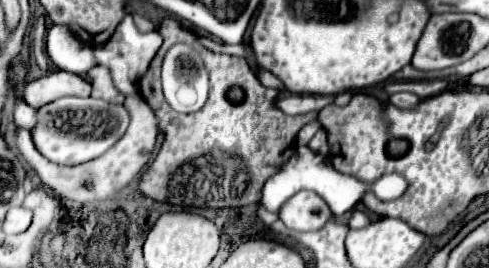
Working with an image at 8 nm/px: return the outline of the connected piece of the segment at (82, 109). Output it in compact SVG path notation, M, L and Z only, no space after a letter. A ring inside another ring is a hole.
M61 97L37 109L37 123L31 129L33 143L45 159L61 165L81 165L103 155L113 147L129 125L129 113L123 105L113 105L101 99Z

